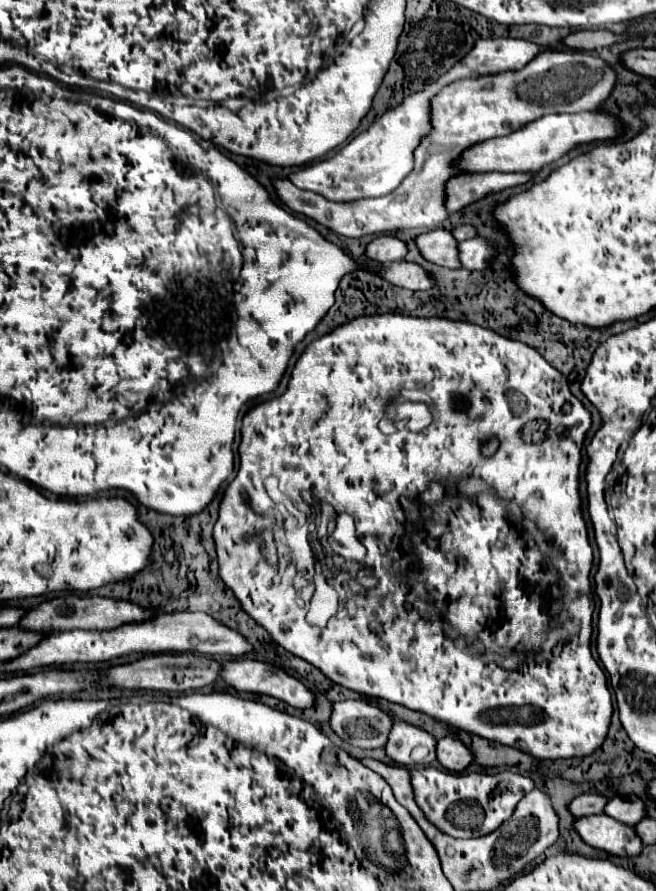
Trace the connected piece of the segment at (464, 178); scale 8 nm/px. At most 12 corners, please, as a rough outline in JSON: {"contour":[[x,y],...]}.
{"contour":[[465,173],[447,181],[447,211],[457,213],[487,193],[531,173]]}

